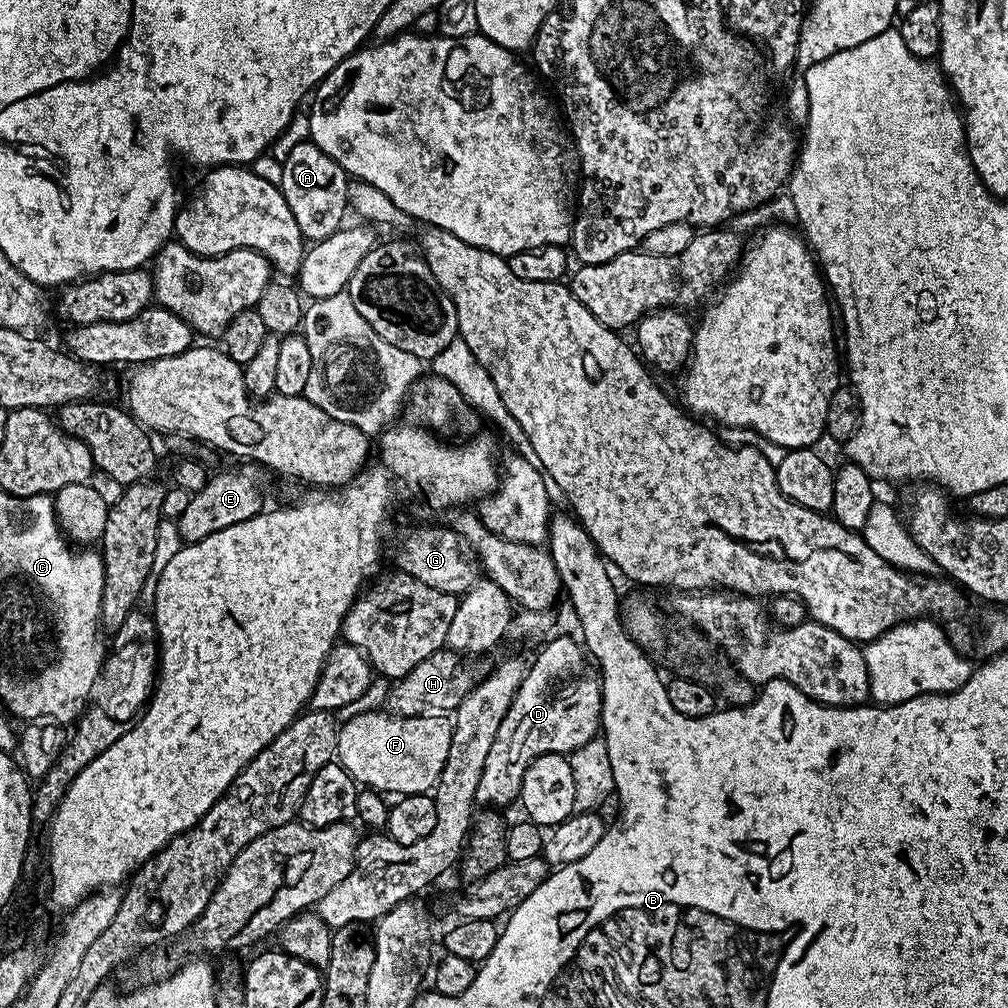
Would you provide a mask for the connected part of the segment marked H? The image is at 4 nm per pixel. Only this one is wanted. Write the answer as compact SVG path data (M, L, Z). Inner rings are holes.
M441 650L430 654L426 662L418 662L410 674L395 681L388 692L387 711L394 716L423 716L425 714L452 714L470 694L478 682L478 675L459 652Z

